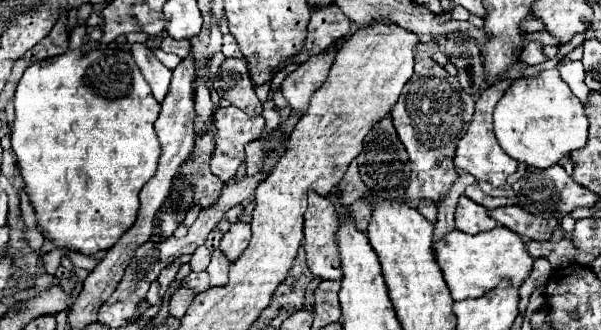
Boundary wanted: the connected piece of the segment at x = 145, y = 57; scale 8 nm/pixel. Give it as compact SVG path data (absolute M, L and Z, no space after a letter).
M133 44L131 54L135 58L135 64L139 66L139 70L143 72L145 80L151 86L151 92L155 96L157 102L163 102L163 98L167 96L169 90L169 82L171 82L171 70L165 68L155 56L153 50L149 50L143 44Z

